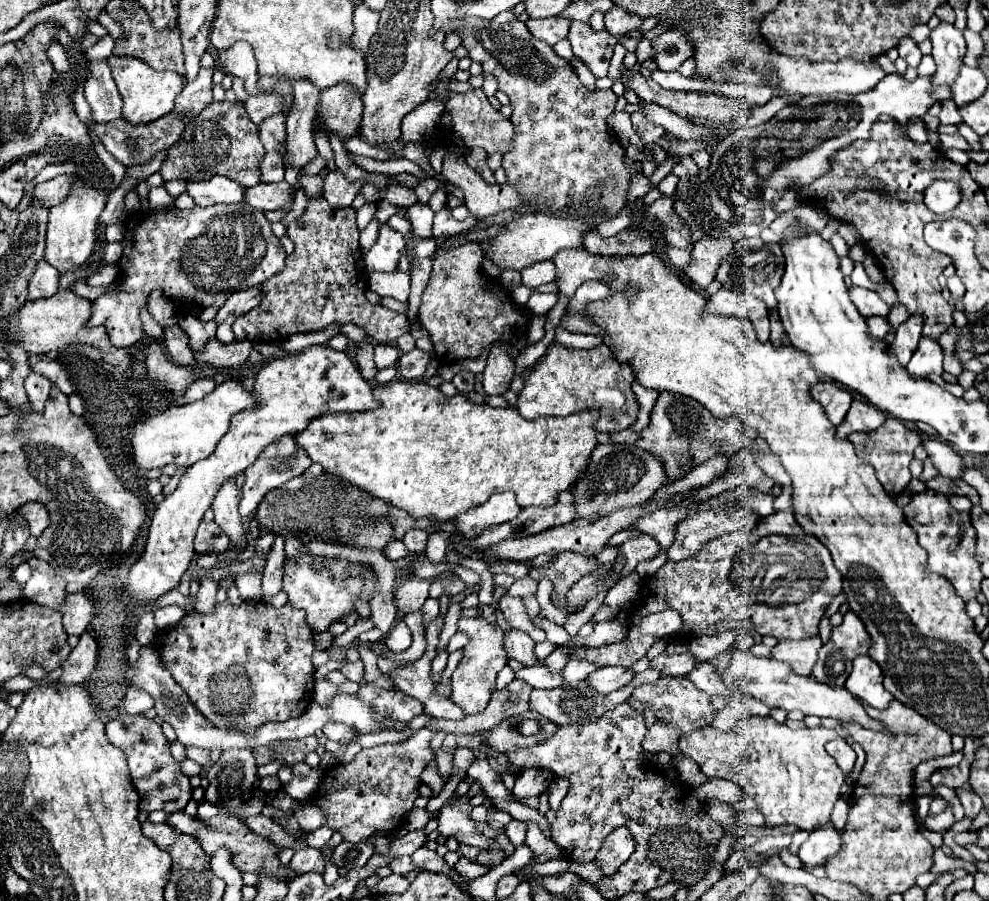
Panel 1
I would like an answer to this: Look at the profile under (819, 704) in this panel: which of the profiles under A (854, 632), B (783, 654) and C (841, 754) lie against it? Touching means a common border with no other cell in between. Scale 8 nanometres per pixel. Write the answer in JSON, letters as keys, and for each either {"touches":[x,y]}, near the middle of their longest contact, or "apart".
{"A":{"touches":[826,684]},"B":{"touches":[789,666]},"C":"apart"}

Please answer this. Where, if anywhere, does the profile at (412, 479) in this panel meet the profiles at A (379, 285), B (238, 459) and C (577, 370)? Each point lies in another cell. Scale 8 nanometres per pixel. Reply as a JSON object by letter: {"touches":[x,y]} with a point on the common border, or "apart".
{"A":"apart","B":{"touches":[343,412]},"C":{"touches":[562,416]}}

